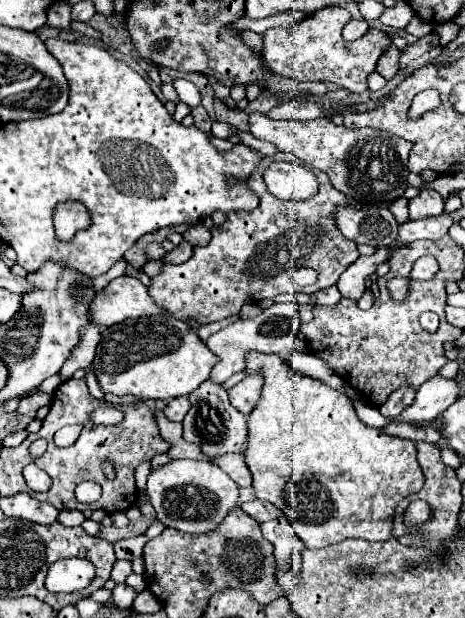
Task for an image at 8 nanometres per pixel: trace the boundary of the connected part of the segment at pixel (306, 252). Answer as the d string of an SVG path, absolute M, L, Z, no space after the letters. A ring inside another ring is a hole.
M290 153L264 157L258 171L252 173L252 191L260 195L260 205L250 211L236 211L228 215L222 227L214 227L212 241L206 247L194 247L194 255L182 265L164 265L162 273L152 277L148 293L154 301L164 307L170 315L186 321L196 319L198 323L222 321L238 315L242 305L256 303L260 299L272 299L280 293L316 293L338 281L342 271L358 259L356 243L348 241L336 227L334 215L338 207L390 207L388 203L366 205L344 193L336 191L322 171L312 169L318 179L318 193L306 201L284 201L274 197L262 179L262 173L272 161L292 161ZM298 267L310 267L318 271L318 281L310 287L294 285L292 271Z

